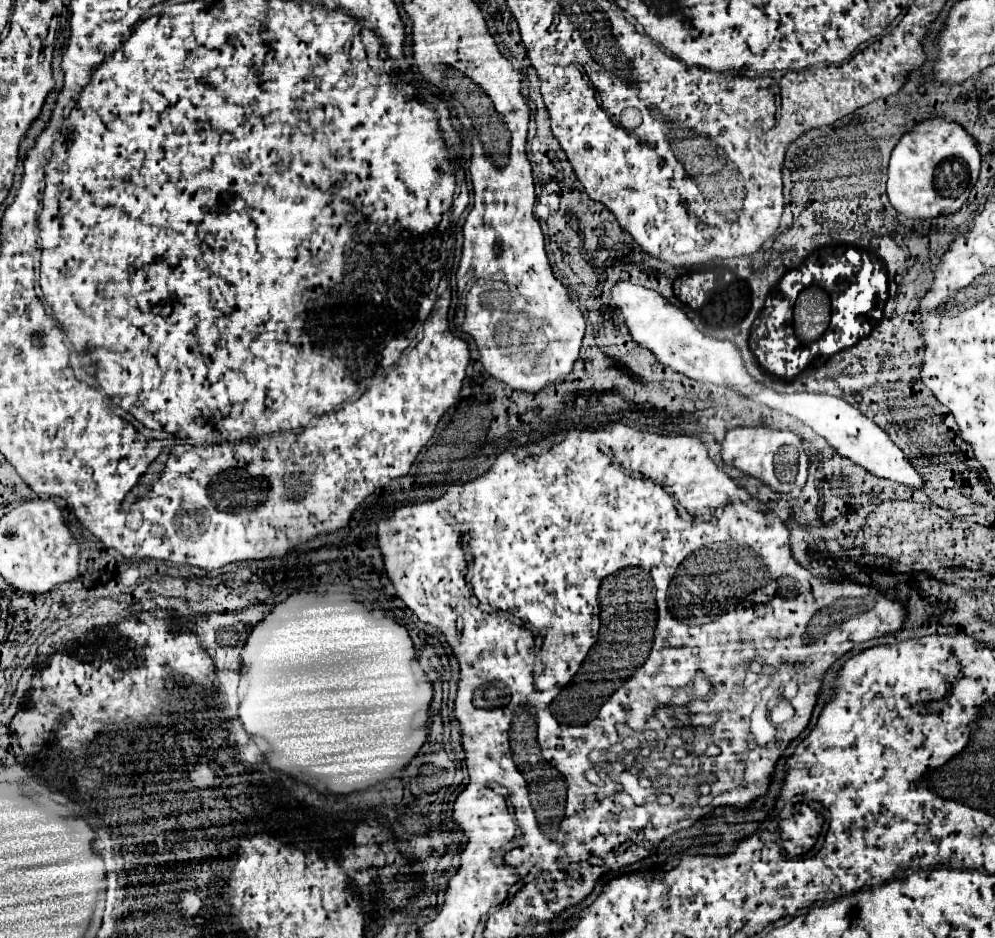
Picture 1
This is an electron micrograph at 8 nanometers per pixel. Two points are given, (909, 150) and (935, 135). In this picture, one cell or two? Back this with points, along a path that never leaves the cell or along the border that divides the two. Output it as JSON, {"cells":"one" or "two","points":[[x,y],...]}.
{"cells":"one","points":[[913,159],[935,145]]}

